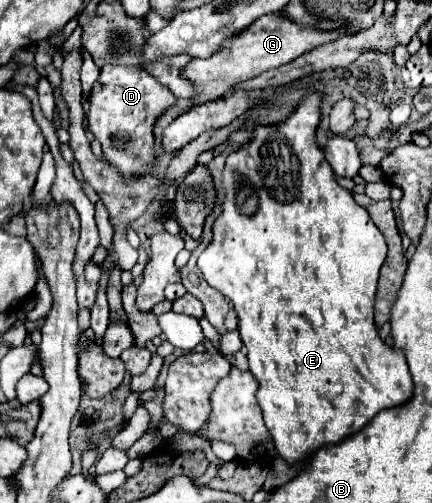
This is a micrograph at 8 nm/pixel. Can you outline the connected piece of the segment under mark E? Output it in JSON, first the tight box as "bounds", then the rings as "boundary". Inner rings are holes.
{"bounds":[199,92,413,464],"boundary":[[[321,92],[307,94],[283,122],[269,124],[269,126],[255,126],[251,142],[243,146],[241,150],[235,150],[227,156],[227,162],[223,168],[223,190],[225,190],[225,202],[221,206],[223,210],[213,222],[211,244],[199,256],[199,270],[203,272],[207,284],[219,290],[235,306],[235,312],[239,318],[239,334],[247,348],[249,370],[259,382],[257,402],[263,410],[265,426],[269,428],[275,440],[275,448],[279,456],[285,458],[289,464],[295,464],[297,460],[307,458],[309,454],[313,454],[325,444],[341,442],[343,438],[361,430],[379,410],[399,406],[407,402],[413,394],[413,382],[411,382],[411,374],[409,374],[403,352],[389,348],[379,338],[375,322],[373,322],[373,300],[375,300],[375,290],[377,290],[379,268],[387,258],[385,236],[381,236],[381,230],[373,224],[369,212],[353,200],[353,194],[337,184],[335,174],[329,162],[325,160],[323,150],[317,144],[317,128],[321,122],[321,102],[323,102]]]}

